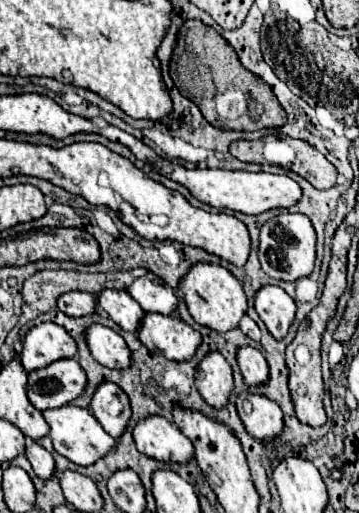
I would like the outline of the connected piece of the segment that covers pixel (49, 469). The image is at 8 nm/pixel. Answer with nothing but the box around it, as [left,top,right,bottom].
[26,441,54,479]

